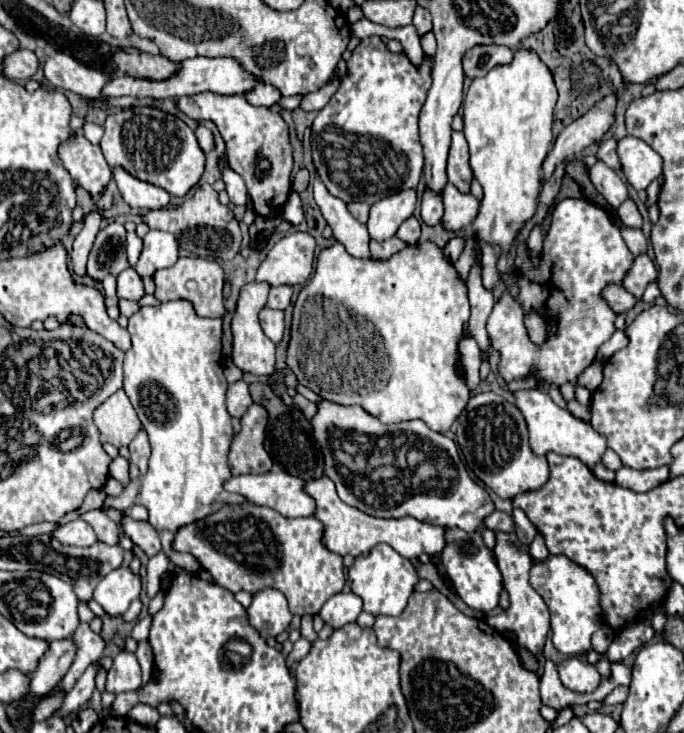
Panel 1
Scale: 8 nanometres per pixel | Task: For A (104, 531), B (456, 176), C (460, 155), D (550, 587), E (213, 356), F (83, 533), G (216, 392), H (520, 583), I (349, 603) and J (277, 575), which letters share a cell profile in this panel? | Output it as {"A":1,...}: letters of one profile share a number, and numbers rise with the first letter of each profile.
{"A":1,"B":2,"C":2,"D":3,"E":4,"F":5,"G":4,"H":6,"I":7,"J":8}

